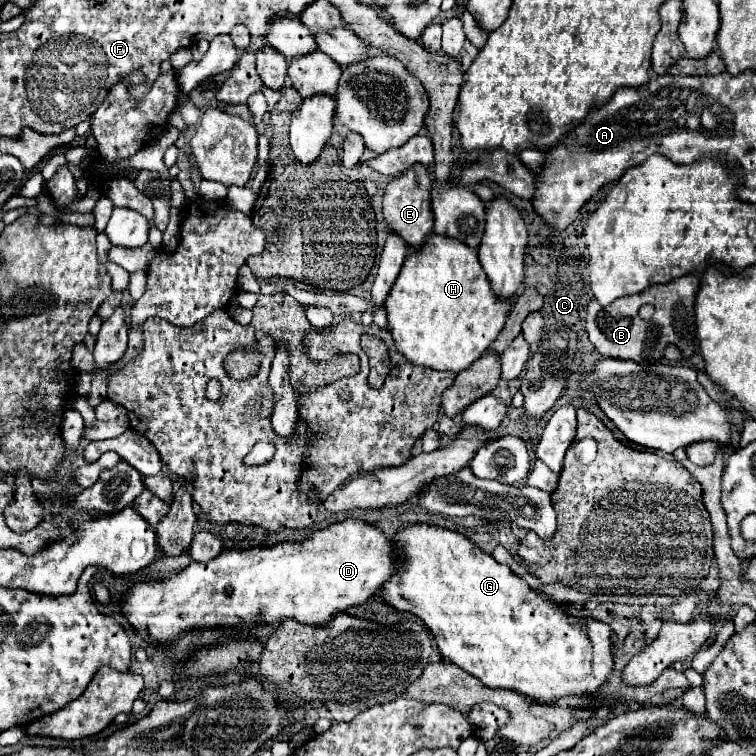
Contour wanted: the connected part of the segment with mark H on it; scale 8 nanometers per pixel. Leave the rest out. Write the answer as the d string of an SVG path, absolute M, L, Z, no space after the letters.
M430 234L422 248L410 250L400 276L386 300L386 314L396 350L400 350L410 364L428 366L434 370L450 370L458 374L460 370L474 364L498 338L512 306L514 298L502 300L490 288L488 276L484 276L484 270L478 262L476 250L464 246L464 242L458 242L456 238Z

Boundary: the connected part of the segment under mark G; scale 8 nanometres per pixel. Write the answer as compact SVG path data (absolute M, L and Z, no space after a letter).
M422 522L422 524L408 524L408 526L404 526L400 530L398 538L394 540L394 552L396 552L396 560L398 560L398 570L396 570L396 574L388 582L384 582L384 586L380 590L380 598L388 606L394 606L396 610L410 612L410 614L418 616L430 628L430 632L434 634L434 640L436 640L438 648L440 648L440 654L444 656L444 660L450 660L452 664L460 666L468 674L480 678L480 682L486 684L488 688L514 690L514 692L524 694L524 696L528 696L532 700L538 700L538 702L550 702L554 698L568 698L568 696L584 698L584 696L590 696L592 692L596 692L596 688L600 688L606 682L608 674L612 672L612 632L610 632L610 628L604 622L570 616L566 612L568 610L566 604L554 604L544 594L538 594L538 592L530 590L528 584L520 576L514 576L512 570L506 564L498 564L490 554L480 550L470 538L466 538L466 536L462 536L458 532L440 528L440 526L426 524L426 522Z

